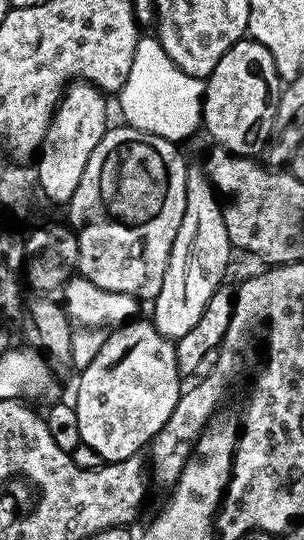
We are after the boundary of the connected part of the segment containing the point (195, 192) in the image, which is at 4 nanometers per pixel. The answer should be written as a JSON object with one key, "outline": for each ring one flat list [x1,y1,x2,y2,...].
{"outline":[[187,168,184,219,180,219,180,228,176,230,176,239,172,243,172,255,168,255,168,271,164,271,164,284,160,286,160,295,156,295,152,302,152,320,160,335,164,335,169,341,177,342,179,337,192,331,192,327,200,320,204,307,208,307,208,299,212,299,212,295,223,284,226,268,230,265,230,253,232,254,232,246,228,239,228,227,224,227,222,205,218,201,214,185,201,168]]}

